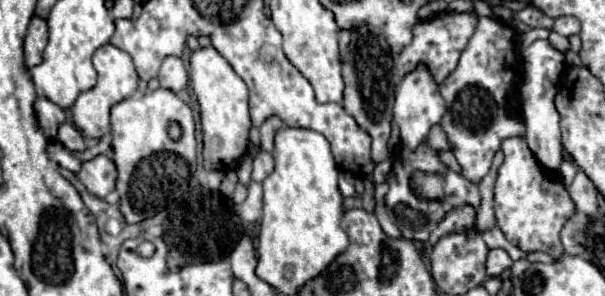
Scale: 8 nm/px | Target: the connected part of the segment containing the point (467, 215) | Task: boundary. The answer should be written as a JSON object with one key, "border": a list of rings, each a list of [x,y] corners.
{"border":[[[460,205],[454,207],[450,213],[446,213],[446,217],[438,223],[438,227],[430,233],[430,243],[434,245],[440,237],[452,233],[452,231],[460,231],[466,227],[472,227],[476,221],[476,209],[472,205]]]}

